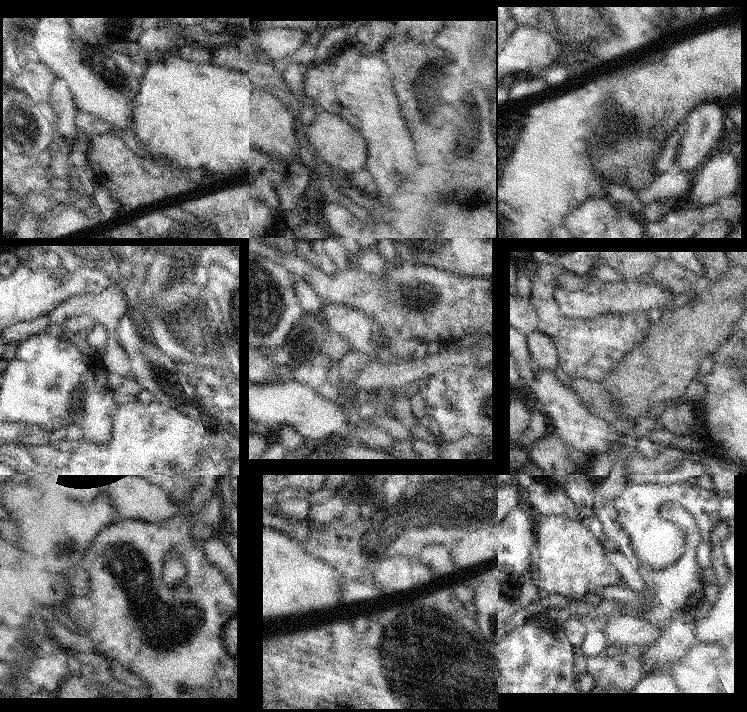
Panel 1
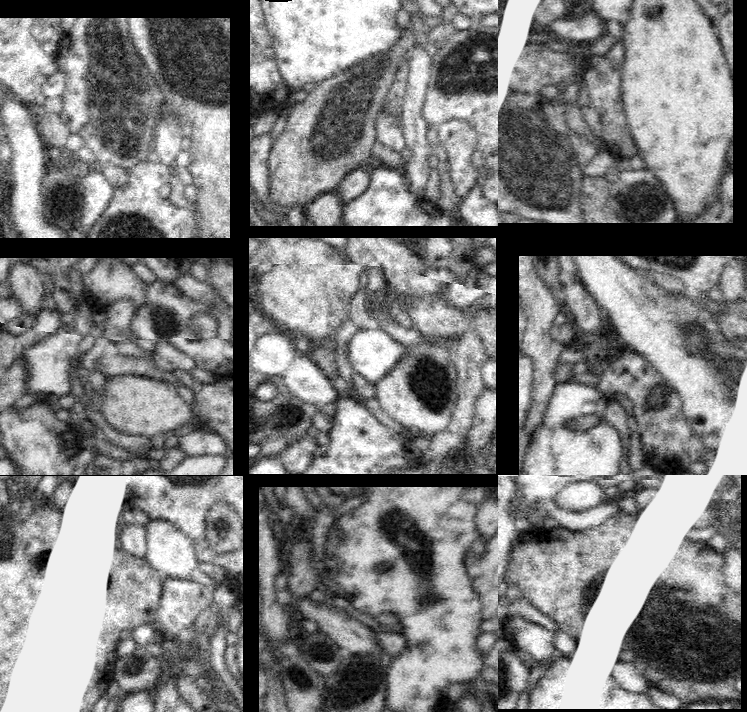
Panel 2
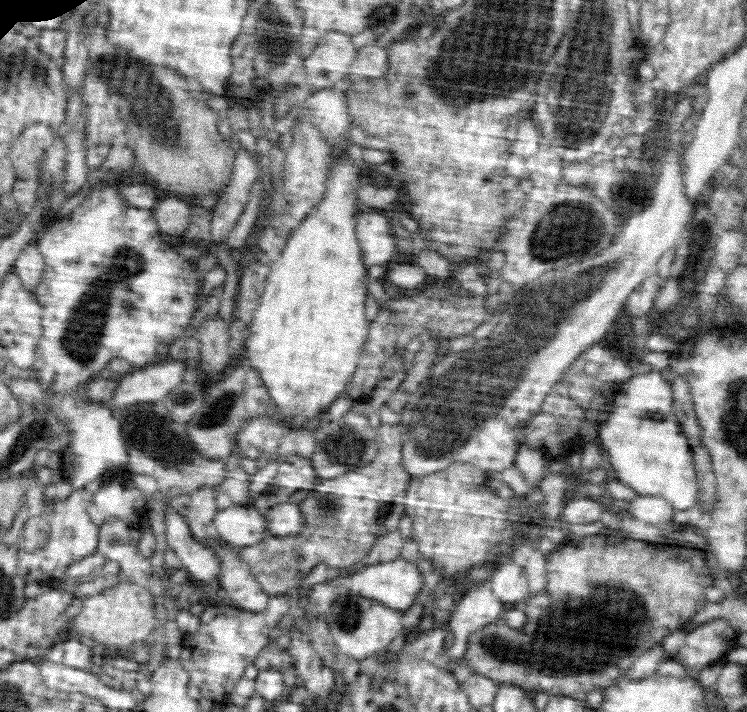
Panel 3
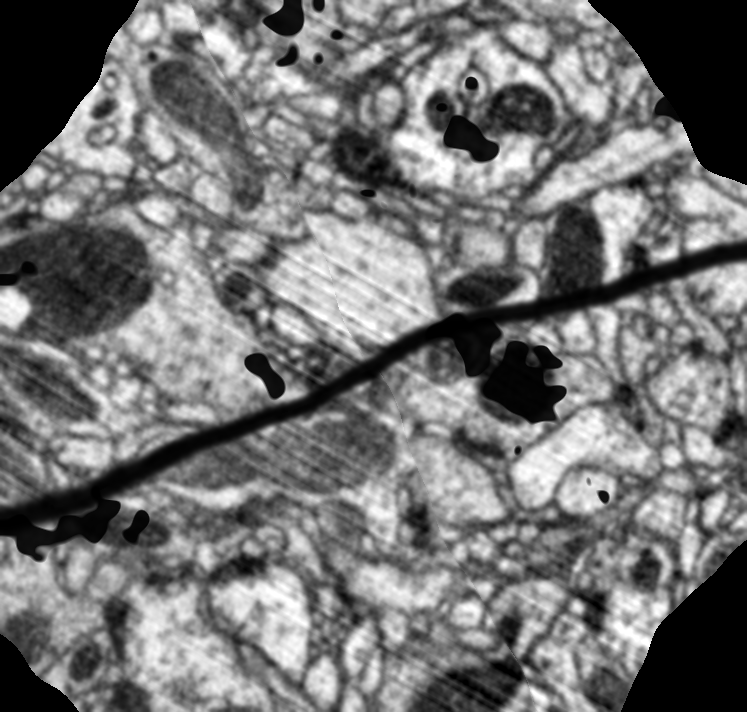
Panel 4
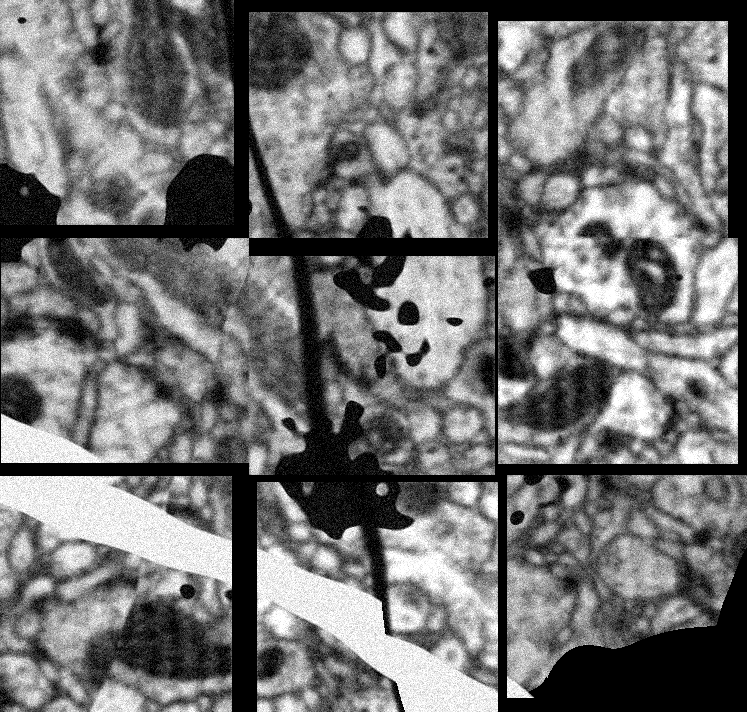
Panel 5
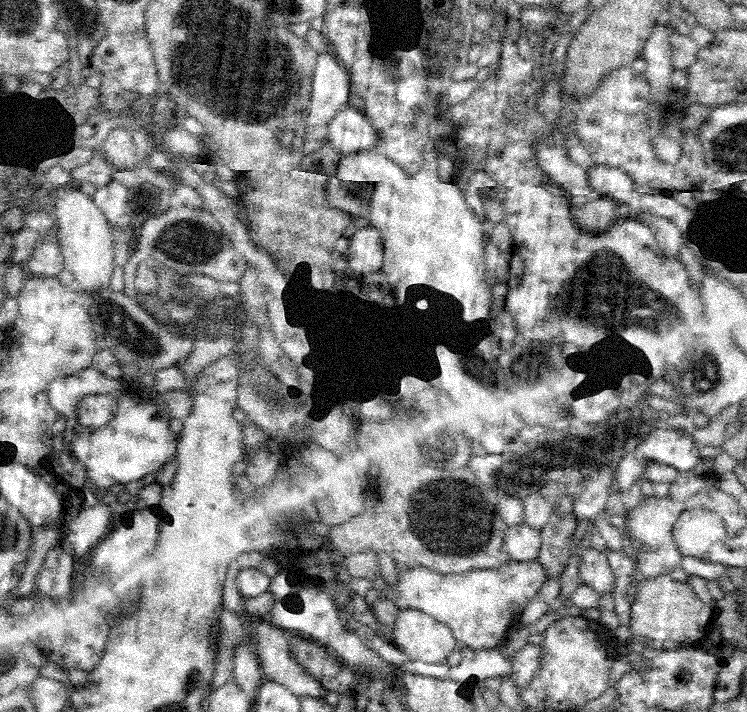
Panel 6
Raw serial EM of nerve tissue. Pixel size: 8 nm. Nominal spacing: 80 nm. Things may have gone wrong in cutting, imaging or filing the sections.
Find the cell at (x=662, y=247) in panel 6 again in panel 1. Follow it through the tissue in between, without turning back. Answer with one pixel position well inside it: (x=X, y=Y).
(x=217, y=553)

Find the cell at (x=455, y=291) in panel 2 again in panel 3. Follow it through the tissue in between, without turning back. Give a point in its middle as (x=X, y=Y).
(x=285, y=519)

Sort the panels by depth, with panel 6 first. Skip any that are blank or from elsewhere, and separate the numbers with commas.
6, 1, 4, 5, 3, 2

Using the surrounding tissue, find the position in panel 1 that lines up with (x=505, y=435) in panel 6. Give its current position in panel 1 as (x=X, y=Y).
(x=37, y=79)

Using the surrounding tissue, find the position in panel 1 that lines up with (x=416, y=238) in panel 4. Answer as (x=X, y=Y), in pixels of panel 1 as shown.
(x=165, y=48)

